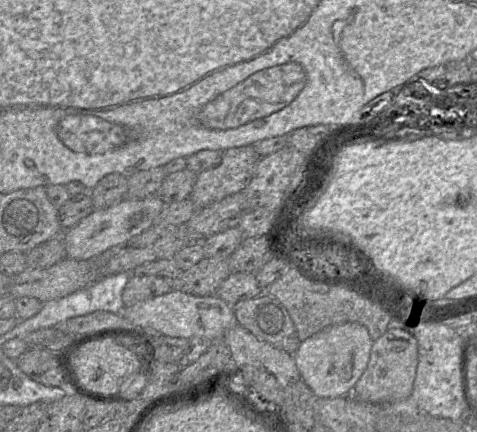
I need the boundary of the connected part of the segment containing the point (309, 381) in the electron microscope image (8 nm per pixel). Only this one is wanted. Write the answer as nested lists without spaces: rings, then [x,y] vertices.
[[[360,323],[335,324],[302,341],[293,357],[302,380],[315,396],[351,396],[355,384],[367,367],[373,342],[367,328]]]

